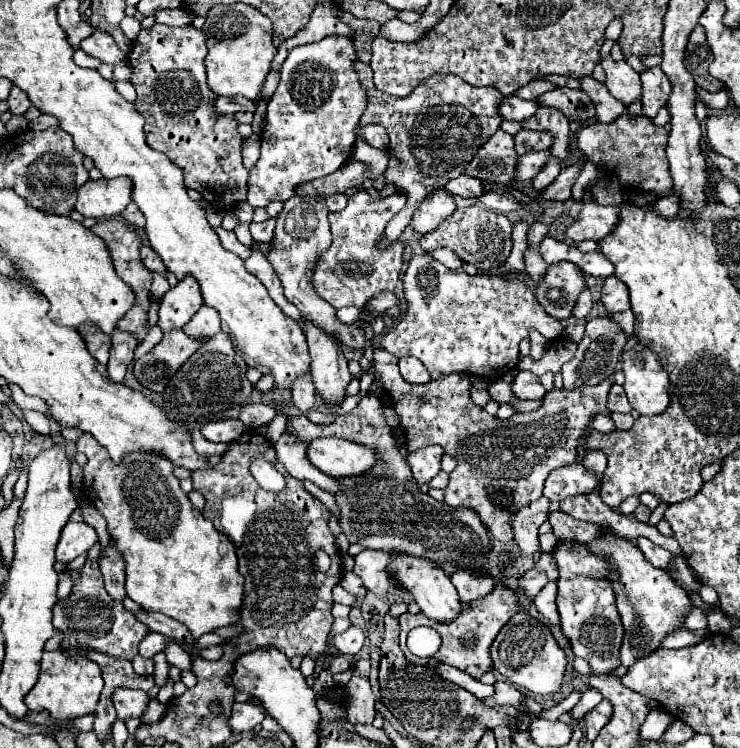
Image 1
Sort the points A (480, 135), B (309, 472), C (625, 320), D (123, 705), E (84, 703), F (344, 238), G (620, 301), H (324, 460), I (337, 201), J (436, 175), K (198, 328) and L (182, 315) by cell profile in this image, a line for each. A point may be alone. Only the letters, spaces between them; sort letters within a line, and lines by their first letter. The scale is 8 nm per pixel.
A J
B
C
D
E
F
G
H
I
K
L

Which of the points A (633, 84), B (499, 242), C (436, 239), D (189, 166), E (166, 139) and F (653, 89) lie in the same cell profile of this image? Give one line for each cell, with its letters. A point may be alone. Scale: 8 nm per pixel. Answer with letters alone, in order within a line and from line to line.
A
B C
D E
F

